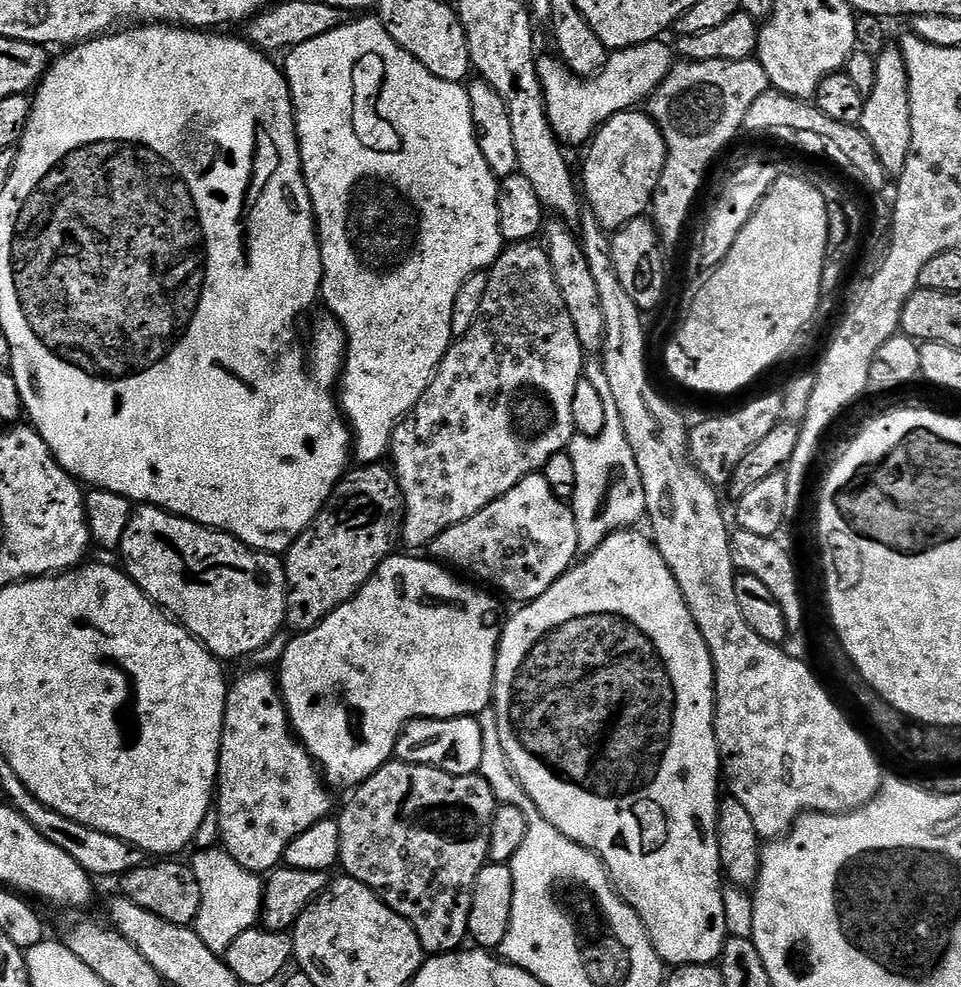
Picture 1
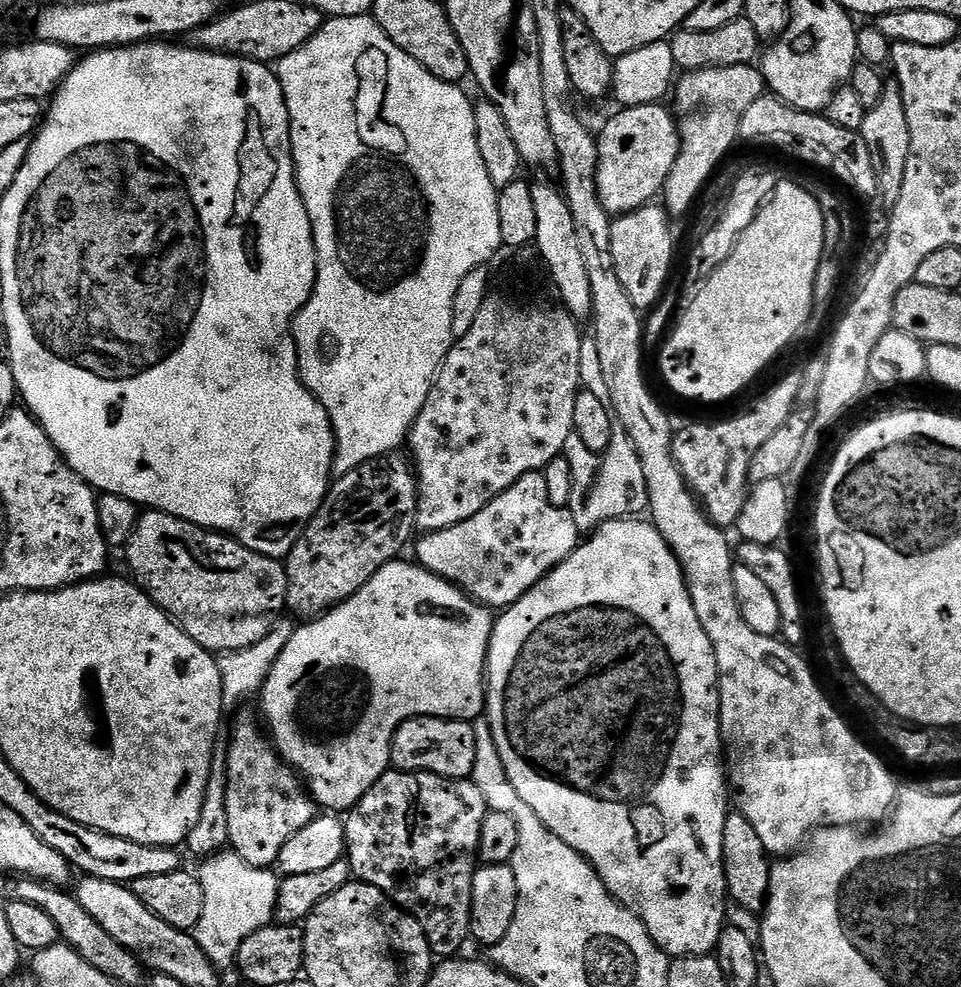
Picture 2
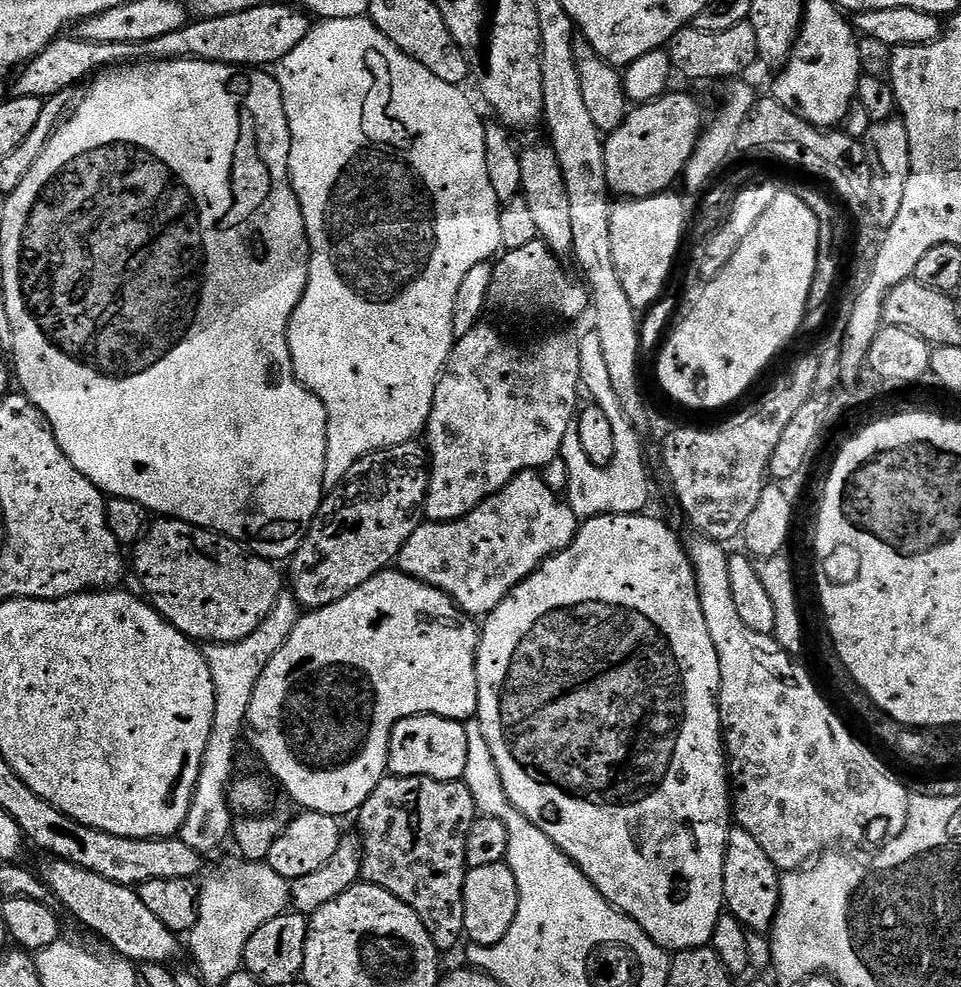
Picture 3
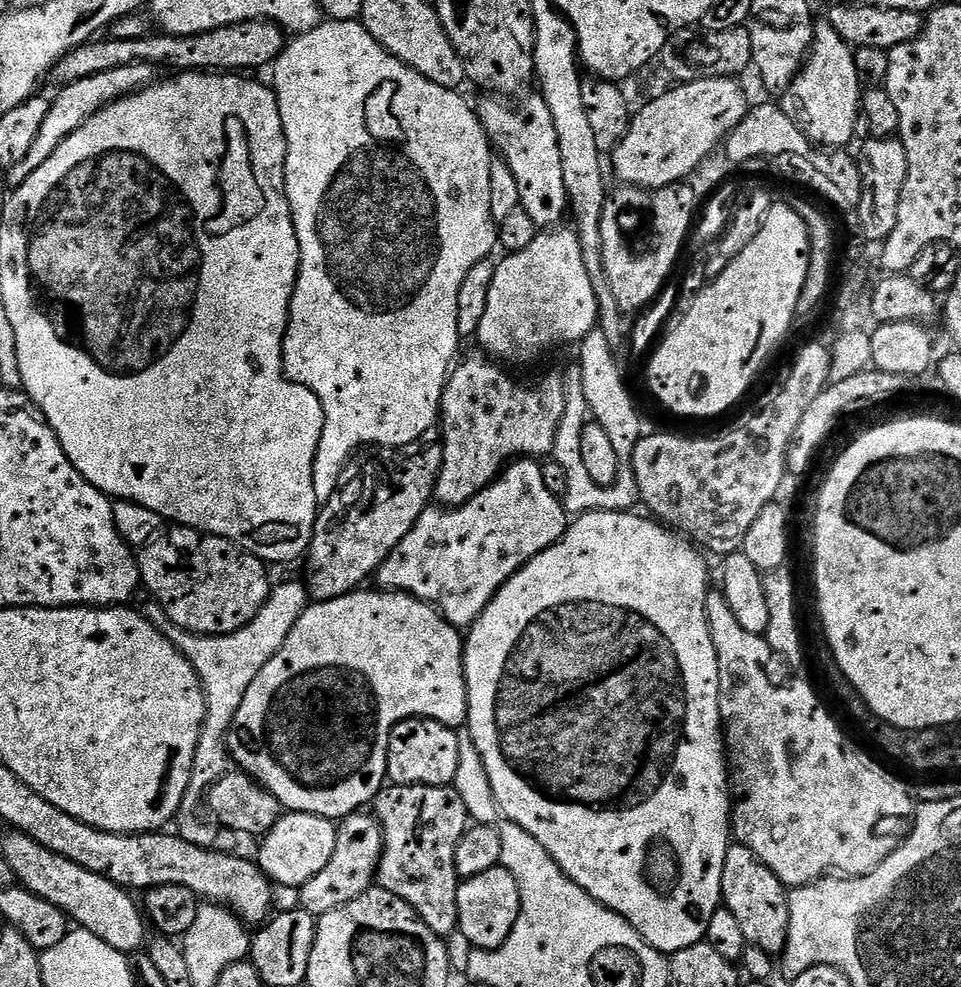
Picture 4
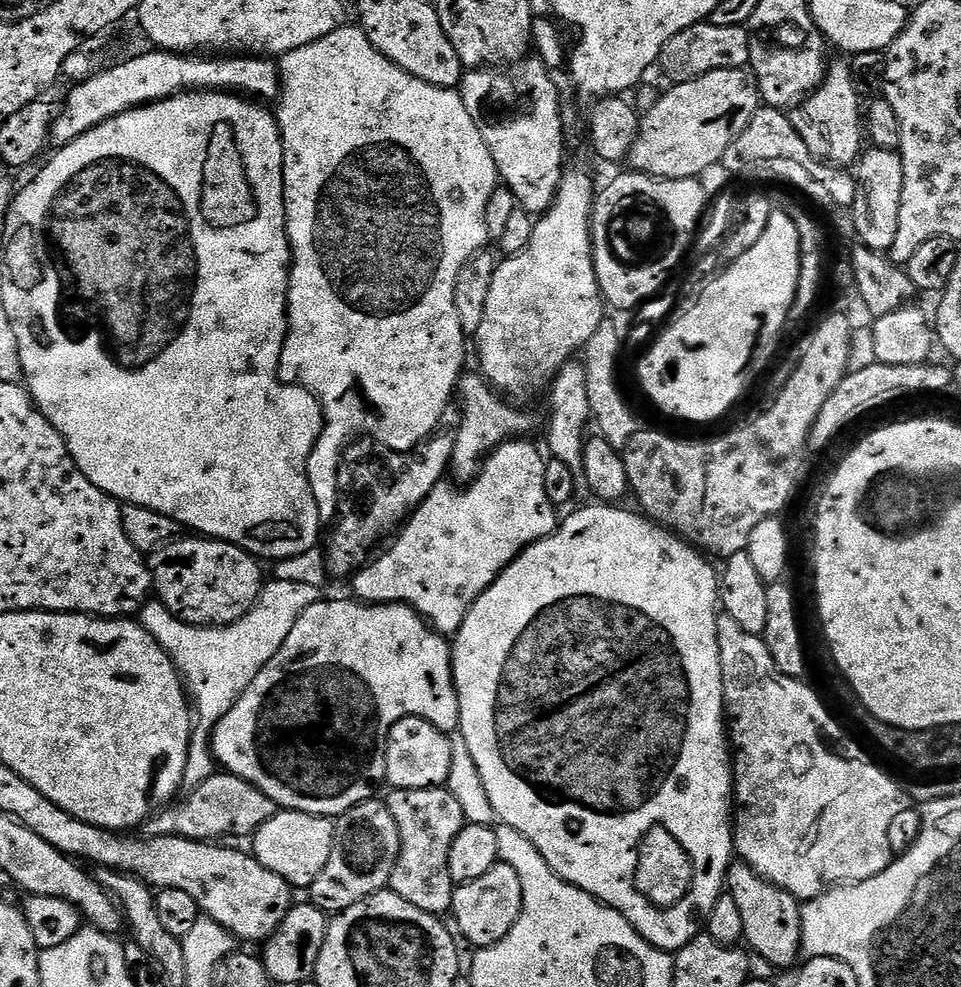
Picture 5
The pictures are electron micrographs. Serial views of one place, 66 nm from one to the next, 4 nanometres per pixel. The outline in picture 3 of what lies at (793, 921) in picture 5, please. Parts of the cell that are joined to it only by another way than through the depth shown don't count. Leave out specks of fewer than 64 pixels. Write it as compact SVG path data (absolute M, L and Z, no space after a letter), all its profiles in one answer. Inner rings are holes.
M739 826L729 827L728 845L724 855L724 882L722 899L724 907L750 932L771 933L772 924L780 905L781 869L770 862L770 854L758 846L758 841Z

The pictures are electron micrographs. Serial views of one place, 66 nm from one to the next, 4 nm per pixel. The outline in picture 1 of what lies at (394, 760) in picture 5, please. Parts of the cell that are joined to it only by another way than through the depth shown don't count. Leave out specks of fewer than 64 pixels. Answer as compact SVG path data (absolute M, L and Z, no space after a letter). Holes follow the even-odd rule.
M475 716L449 720L410 720L396 743L395 759L414 766L430 766L455 776L475 776L482 766L482 726Z

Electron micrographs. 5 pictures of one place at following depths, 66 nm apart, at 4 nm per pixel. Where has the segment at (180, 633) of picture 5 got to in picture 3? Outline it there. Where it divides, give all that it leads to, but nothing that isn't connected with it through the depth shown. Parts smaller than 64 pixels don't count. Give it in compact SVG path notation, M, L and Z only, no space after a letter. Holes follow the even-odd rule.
M282 594L270 610L270 614L246 638L233 644L212 644L207 649L208 665L216 687L216 709L214 710L214 726L210 730L210 742L206 746L204 765L200 771L200 780L196 784L196 793L192 799L192 809L186 822L180 827L178 839L186 842L190 850L201 854L216 852L224 843L234 836L234 813L228 801L228 790L236 772L236 739L246 728L250 698L254 698L254 686L258 686L258 678L262 678L262 670L282 650L286 638L290 638L290 630L300 620L302 609L291 594Z

